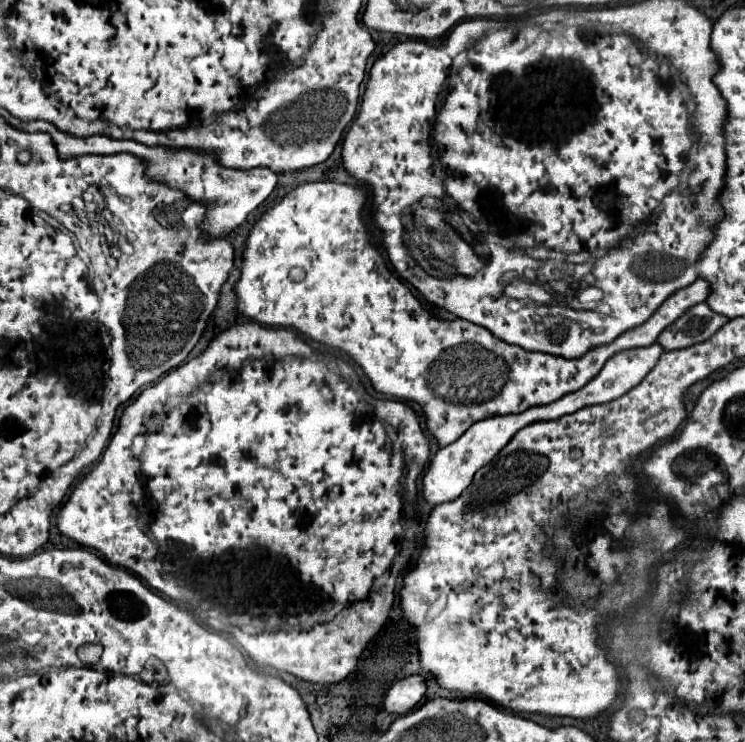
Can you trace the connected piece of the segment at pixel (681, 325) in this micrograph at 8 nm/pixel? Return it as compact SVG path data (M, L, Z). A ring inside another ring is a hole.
M704 302L688 308L674 324L670 324L660 336L658 344L664 350L680 350L698 342L708 340L724 322L728 322L726 316L718 316L716 312L710 312Z

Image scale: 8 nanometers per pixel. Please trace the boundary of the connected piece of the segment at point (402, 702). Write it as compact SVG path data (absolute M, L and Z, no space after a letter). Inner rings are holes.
M408 676L392 684L392 688L386 692L384 708L392 714L406 714L410 712L424 696L426 684L422 676Z

